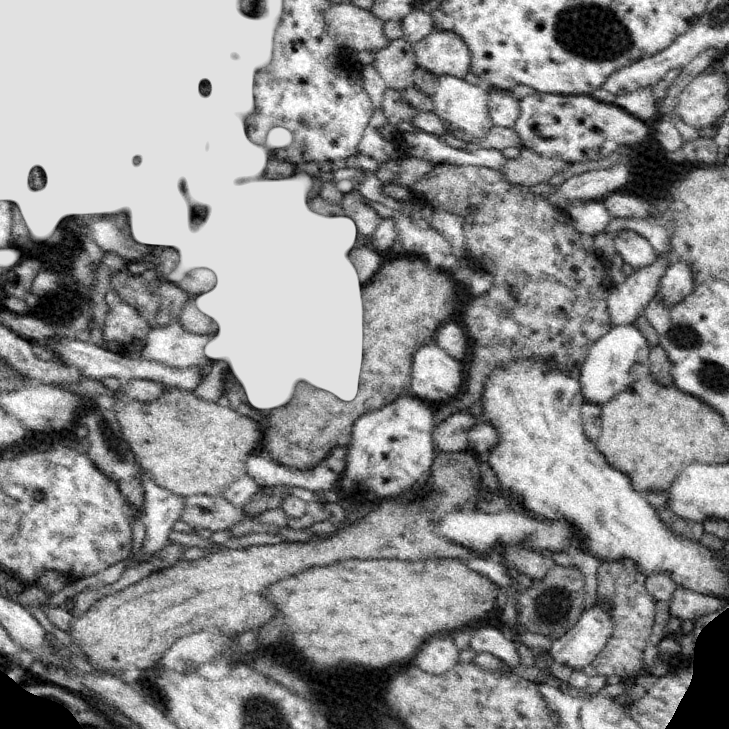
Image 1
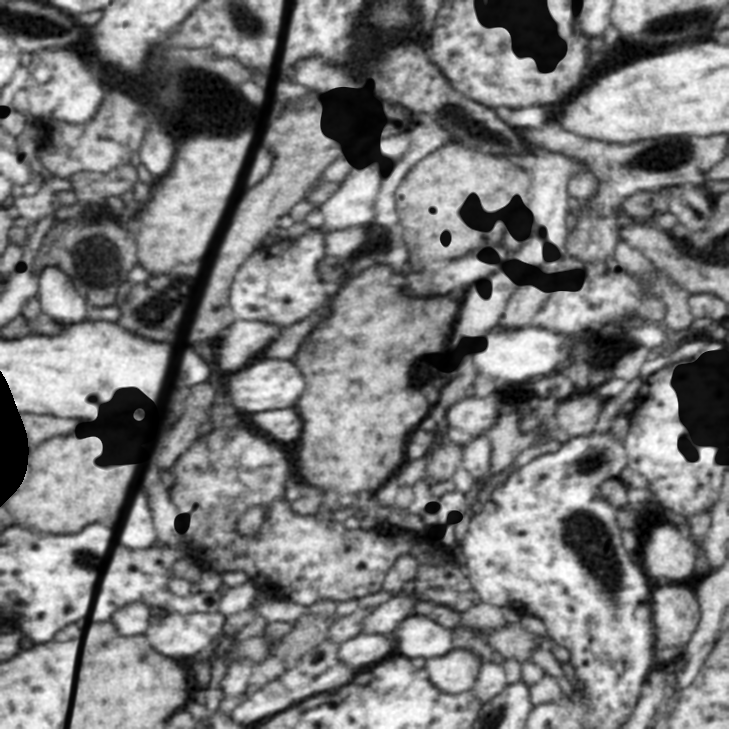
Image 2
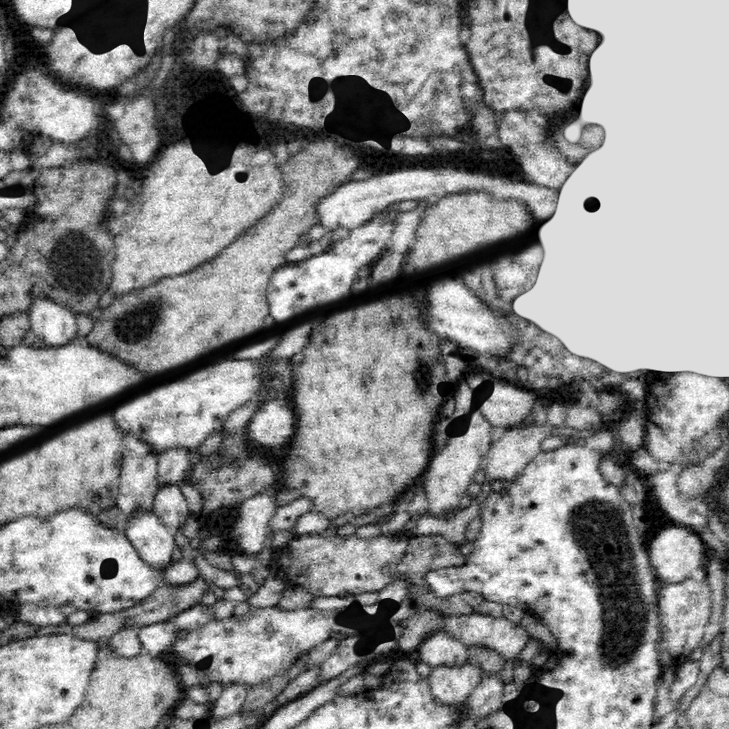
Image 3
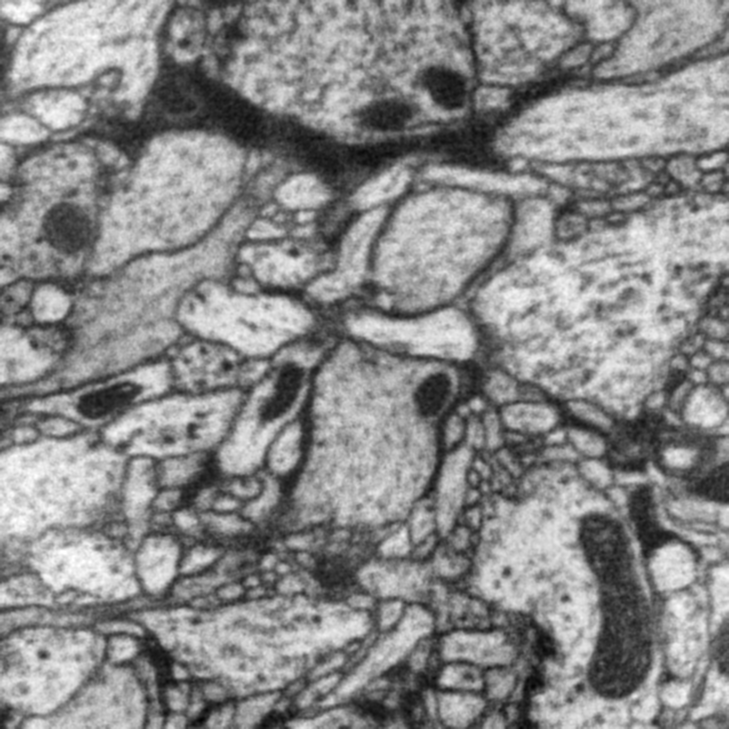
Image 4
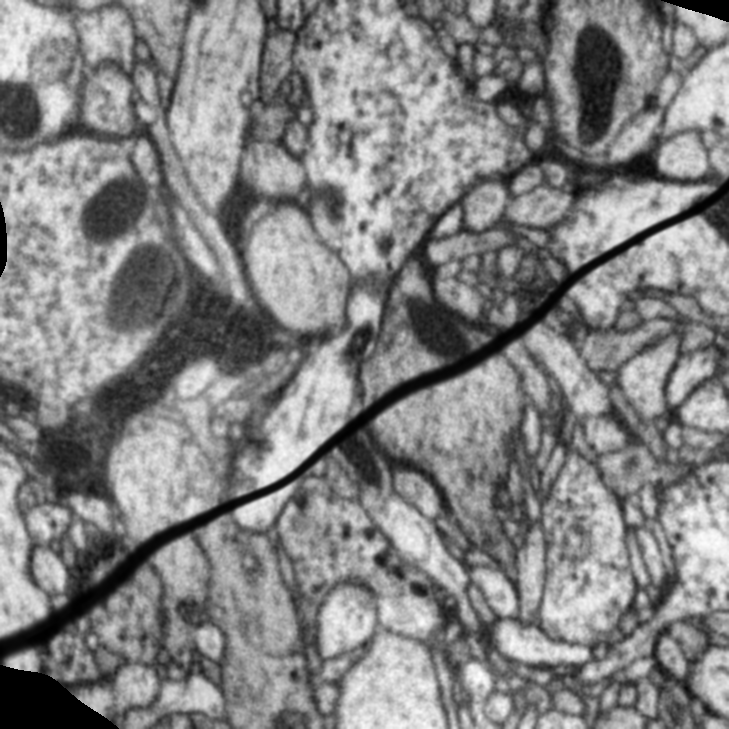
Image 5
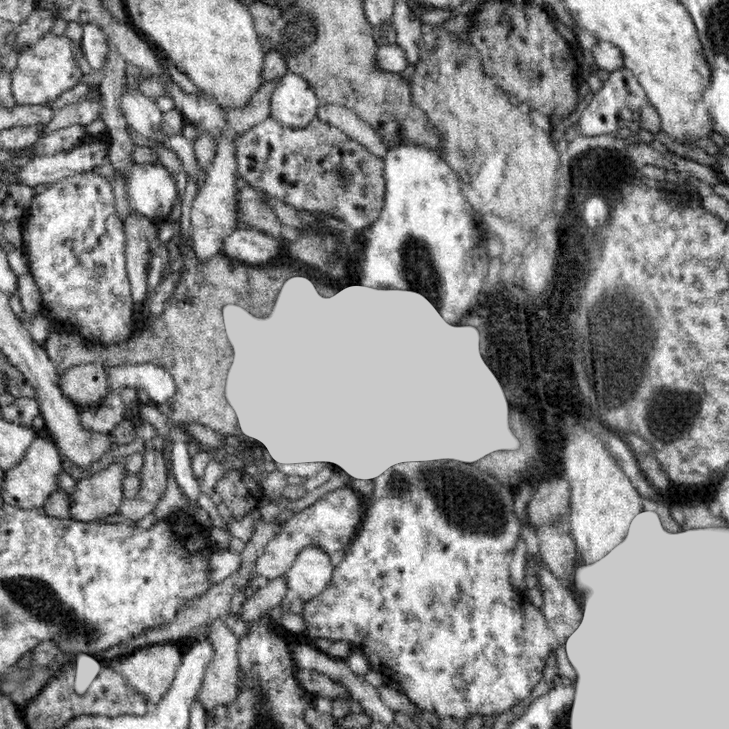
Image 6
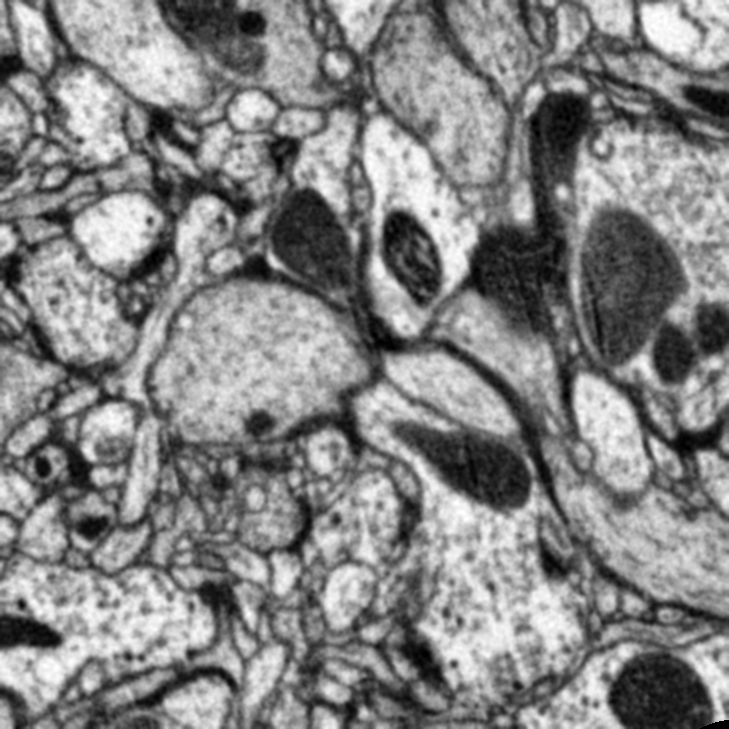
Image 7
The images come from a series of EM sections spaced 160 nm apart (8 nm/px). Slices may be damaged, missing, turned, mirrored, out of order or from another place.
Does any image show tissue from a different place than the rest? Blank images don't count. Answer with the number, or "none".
none

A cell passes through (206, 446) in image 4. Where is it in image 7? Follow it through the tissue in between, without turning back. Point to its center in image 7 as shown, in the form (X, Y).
(251, 111)

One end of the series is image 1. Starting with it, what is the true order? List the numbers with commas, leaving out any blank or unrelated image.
1, 2, 3, 4, 5, 6, 7

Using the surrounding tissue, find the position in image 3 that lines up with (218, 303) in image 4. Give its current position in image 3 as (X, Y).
(237, 329)

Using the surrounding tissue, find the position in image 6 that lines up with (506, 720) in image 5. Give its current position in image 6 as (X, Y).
(114, 74)

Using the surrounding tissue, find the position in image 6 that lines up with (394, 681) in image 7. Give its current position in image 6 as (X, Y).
(346, 674)

